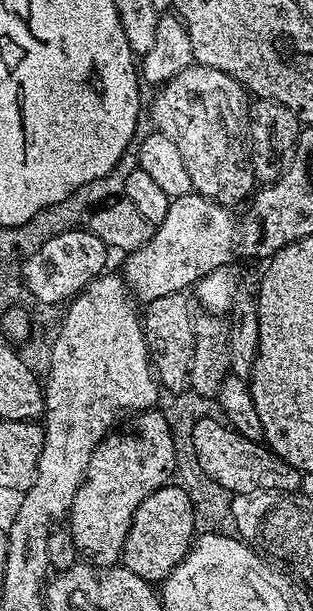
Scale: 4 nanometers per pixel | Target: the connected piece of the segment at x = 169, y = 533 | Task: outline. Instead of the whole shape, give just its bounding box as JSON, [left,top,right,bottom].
[120,484,195,584]

